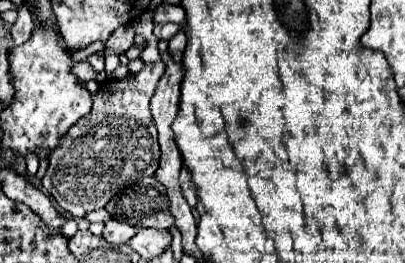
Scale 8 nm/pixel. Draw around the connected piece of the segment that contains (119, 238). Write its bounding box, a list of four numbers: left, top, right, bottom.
[103,219,137,245]

